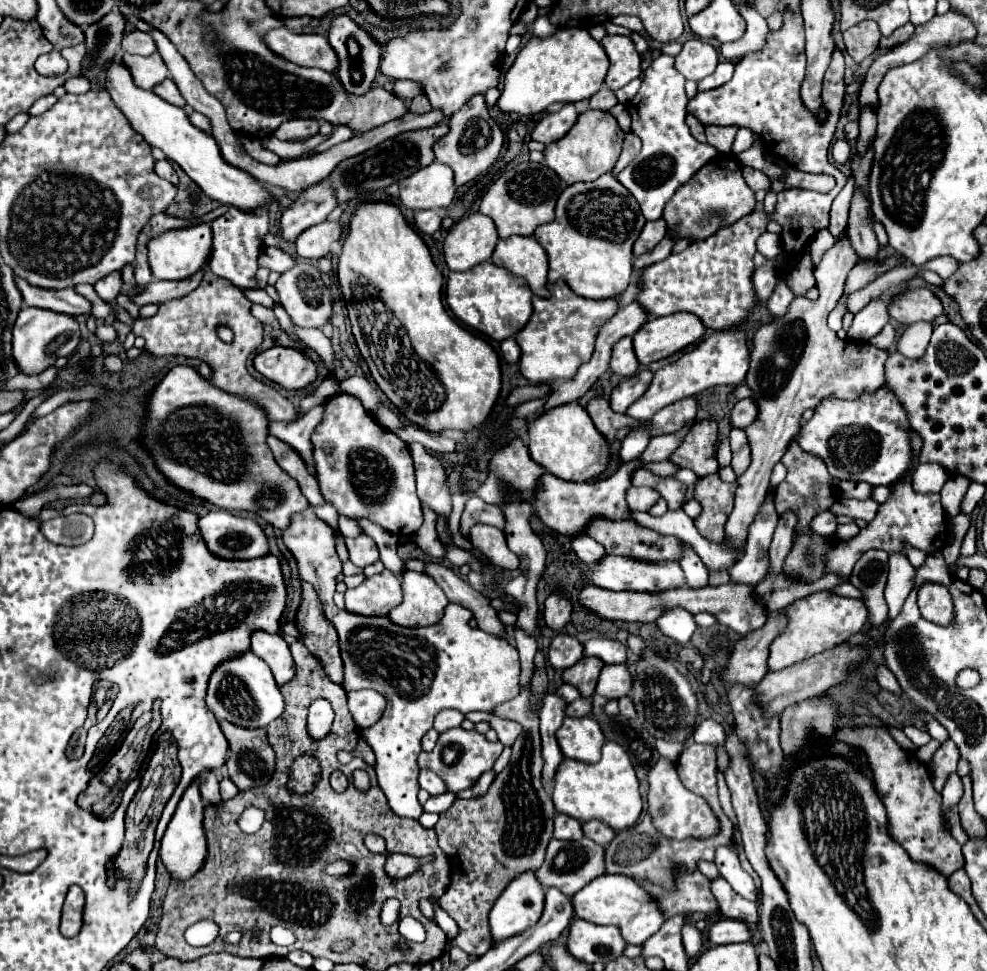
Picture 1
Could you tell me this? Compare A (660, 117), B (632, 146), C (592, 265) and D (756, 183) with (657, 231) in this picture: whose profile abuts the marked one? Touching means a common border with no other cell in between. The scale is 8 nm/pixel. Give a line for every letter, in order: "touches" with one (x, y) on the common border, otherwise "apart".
A: touches (653, 220)
B: apart
C: touches (636, 240)
D: apart

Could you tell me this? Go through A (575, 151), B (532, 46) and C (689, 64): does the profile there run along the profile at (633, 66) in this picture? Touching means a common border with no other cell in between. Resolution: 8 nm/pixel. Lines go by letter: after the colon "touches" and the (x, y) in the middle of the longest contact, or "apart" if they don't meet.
A: apart
B: touches (608, 59)
C: apart

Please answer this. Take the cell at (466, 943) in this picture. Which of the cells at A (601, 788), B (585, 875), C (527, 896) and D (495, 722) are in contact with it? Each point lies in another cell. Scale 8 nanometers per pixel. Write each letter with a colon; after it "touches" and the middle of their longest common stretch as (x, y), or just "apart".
A: touches (552, 801)
B: touches (544, 854)
C: touches (496, 900)
D: touches (514, 721)

